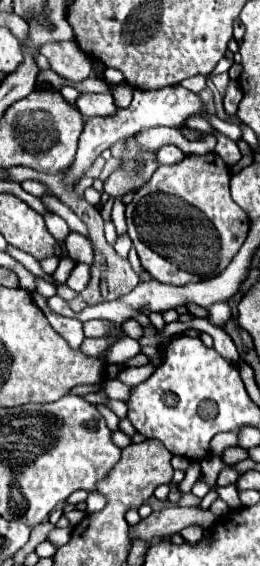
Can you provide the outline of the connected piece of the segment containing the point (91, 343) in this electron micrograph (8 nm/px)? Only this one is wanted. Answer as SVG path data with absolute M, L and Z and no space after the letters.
M86 338L80 348L82 348L84 354L98 358L98 356L108 348L108 340L106 340L106 338L100 338L100 340L90 340L90 338Z

